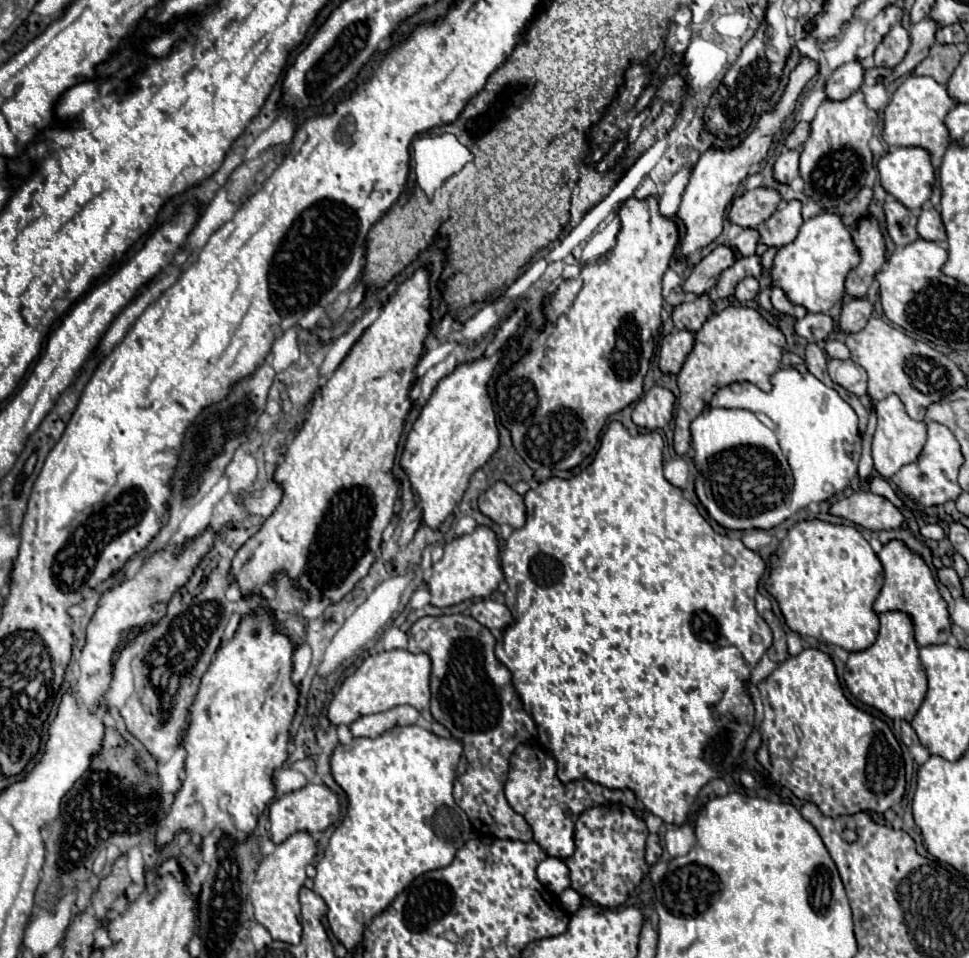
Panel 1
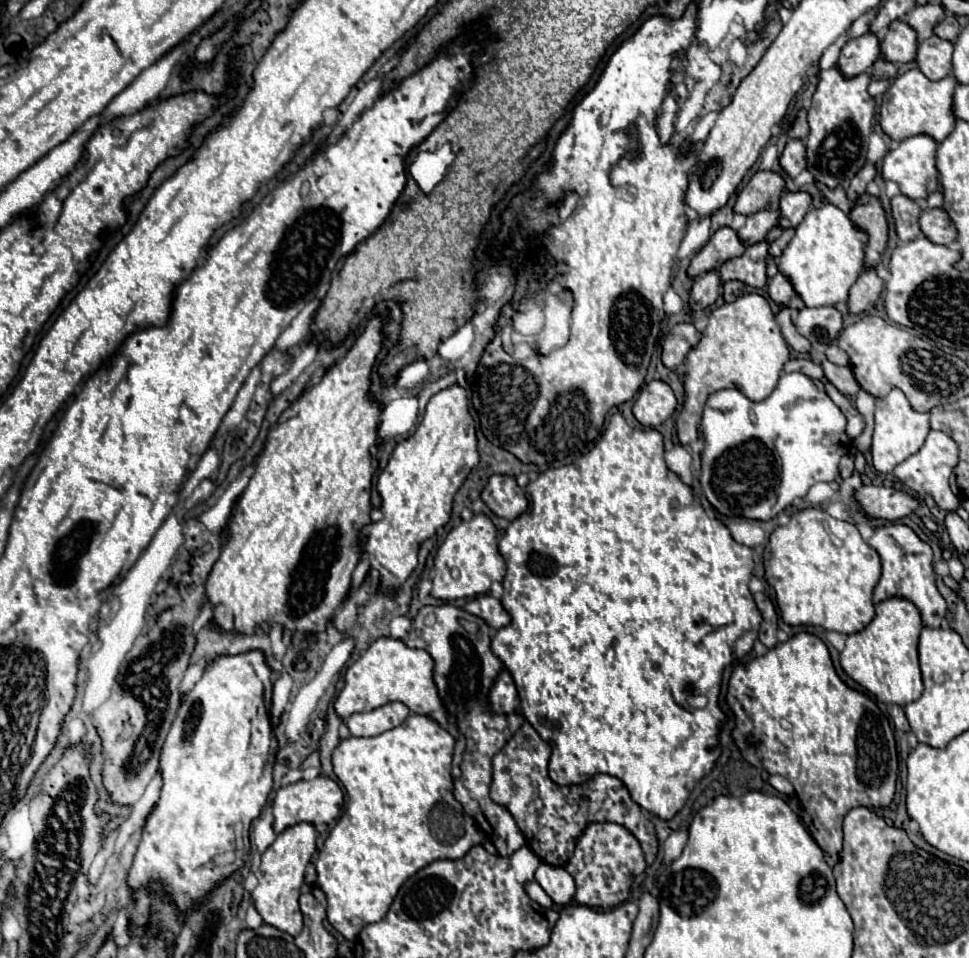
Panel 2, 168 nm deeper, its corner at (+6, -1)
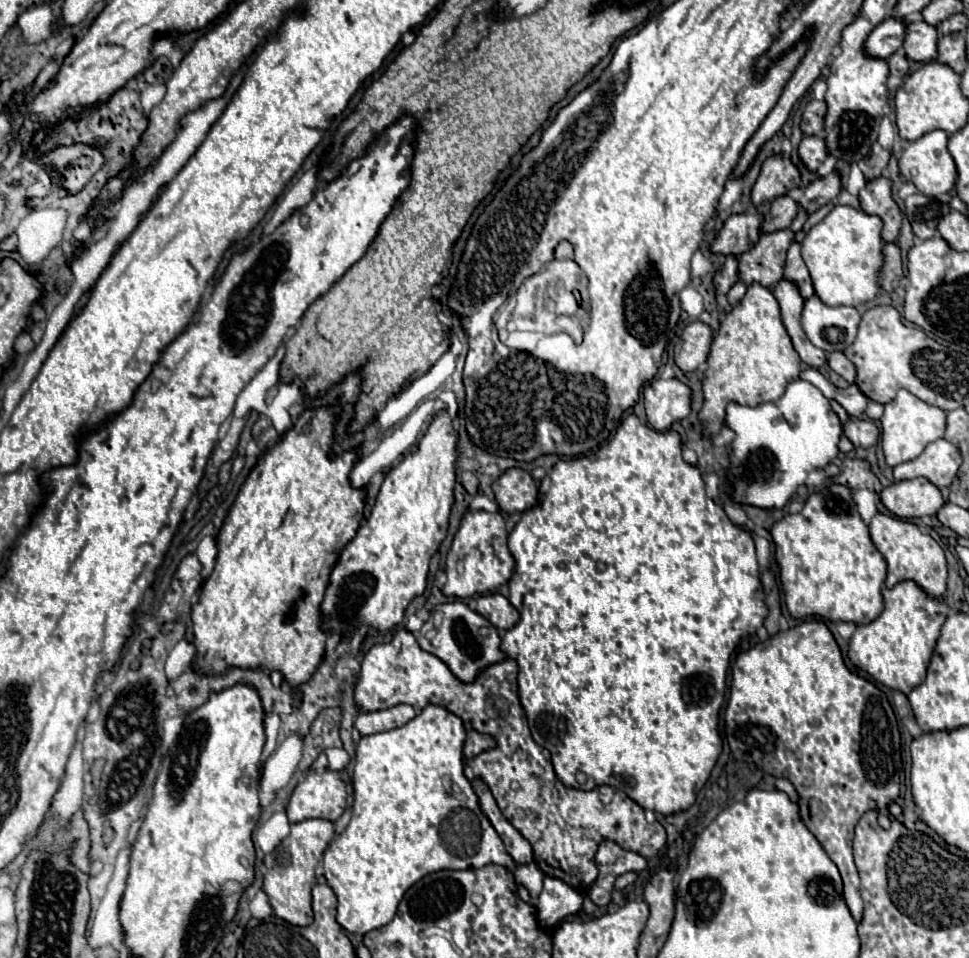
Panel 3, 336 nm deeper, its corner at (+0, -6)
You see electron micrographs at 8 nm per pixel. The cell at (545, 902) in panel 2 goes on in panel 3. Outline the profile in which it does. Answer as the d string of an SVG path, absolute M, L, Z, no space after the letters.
M429 704L405 726L363 736L357 744L353 770L353 816L347 828L329 844L323 856L327 882L339 898L337 922L345 930L353 934L367 934L373 928L389 924L397 912L399 900L415 882L419 882L425 874L447 868L471 870L487 864L499 864L505 866L515 876L517 884L525 886L533 898L539 896L543 876L539 876L537 864L515 864L513 858L509 858L499 834L491 826L489 818L481 812L479 798L463 774L465 738L467 732L461 718L443 706Z

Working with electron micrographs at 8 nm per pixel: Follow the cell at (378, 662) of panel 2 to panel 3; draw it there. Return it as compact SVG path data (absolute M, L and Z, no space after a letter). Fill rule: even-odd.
M401 628L395 632L395 636L389 644L373 646L365 654L361 670L363 672L359 674L359 682L355 686L355 700L361 710L373 712L373 710L391 708L397 704L409 704L417 712L421 712L427 704L439 704L439 706L451 710L453 714L457 714L463 720L467 730L477 730L479 734L491 734L495 738L495 742L497 742L495 748L464 762L464 774L469 778L469 781L480 778L485 782L491 790L499 810L503 812L503 816L507 816L507 820L519 830L519 834L525 840L529 840L533 854L535 854L535 862L545 876L559 878L565 884L569 884L571 888L575 888L579 892L587 892L599 876L599 870L595 866L595 852L603 840L613 840L621 848L637 852L643 858L656 856L657 852L666 846L665 828L659 822L653 822L653 826L651 826L645 820L643 808L637 802L633 802L631 798L627 798L625 792L621 792L613 786L597 786L591 792L583 792L583 790L575 790L575 788L565 788L561 784L561 780L553 772L551 754L545 748L541 748L539 744L535 744L535 740L531 738L527 718L525 718L525 712L523 712L523 708L519 704L519 696L517 696L517 662L513 662L511 658L505 658L503 662L497 662L497 664L481 670L481 674L471 684L457 682L457 678L453 678L453 672L449 670L449 666L445 666L445 662L441 662L437 656L421 650L415 636L409 630ZM491 700L493 700L493 718L487 714L487 704Z

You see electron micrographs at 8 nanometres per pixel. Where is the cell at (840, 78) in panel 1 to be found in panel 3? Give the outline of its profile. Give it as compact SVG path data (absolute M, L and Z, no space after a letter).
M887 18L887 20L883 20L869 34L869 38L865 42L865 52L869 56L875 56L875 58L887 58L887 56L891 56L903 44L905 30L907 30L907 24L903 20L899 20L899 18Z

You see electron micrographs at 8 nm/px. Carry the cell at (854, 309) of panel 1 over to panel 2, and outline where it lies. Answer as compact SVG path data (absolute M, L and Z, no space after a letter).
M875 269L861 273L849 291L849 299L847 299L849 313L853 313L853 315L867 313L875 305L881 291L883 291L883 281L877 277Z

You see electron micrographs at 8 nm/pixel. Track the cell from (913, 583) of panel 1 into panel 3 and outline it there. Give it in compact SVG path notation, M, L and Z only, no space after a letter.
M881 512L873 516L869 524L869 532L871 532L871 540L875 548L883 554L887 562L887 580L885 580L887 588L893 588L899 580L913 578L929 596L933 598L943 596L945 582L947 582L947 562L945 562L945 554L941 546L929 534L921 532L921 528L913 522L893 518Z

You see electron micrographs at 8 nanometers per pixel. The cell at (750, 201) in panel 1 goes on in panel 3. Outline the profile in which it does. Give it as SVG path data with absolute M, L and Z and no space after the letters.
M781 154L771 156L761 166L761 174L751 190L751 202L755 206L763 206L769 200L787 194L789 188L797 188L799 184L801 184L799 168Z

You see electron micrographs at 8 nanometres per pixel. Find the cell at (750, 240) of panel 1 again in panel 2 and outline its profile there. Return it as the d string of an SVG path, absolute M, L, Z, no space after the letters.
M777 209L757 211L757 213L747 217L747 223L737 231L737 235L739 235L739 239L745 247L755 245L755 243L765 239L767 231L773 229L777 225L777 221L779 221L779 211Z

